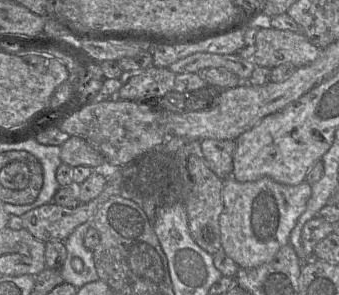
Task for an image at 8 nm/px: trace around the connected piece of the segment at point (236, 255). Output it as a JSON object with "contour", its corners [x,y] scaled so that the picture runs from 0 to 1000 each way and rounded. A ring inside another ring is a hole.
{"contour":[[[684,600],[661,607],[658,715],[646,732],[652,844],[705,908],[749,908],[796,885],[832,834],[853,824],[855,790],[900,715],[917,651],[917,624],[900,614],[858,631],[820,620],[794,600],[729,617],[705,617]]]}

